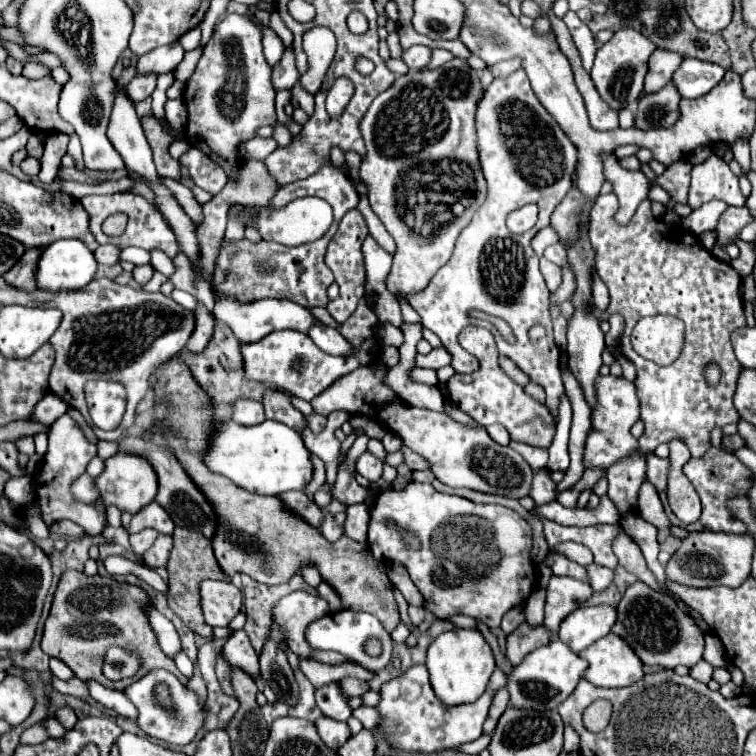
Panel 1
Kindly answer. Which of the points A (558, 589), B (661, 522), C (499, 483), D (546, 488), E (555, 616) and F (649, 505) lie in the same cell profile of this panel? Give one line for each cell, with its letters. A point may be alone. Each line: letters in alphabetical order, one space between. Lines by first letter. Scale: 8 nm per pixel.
A E
B F
C
D

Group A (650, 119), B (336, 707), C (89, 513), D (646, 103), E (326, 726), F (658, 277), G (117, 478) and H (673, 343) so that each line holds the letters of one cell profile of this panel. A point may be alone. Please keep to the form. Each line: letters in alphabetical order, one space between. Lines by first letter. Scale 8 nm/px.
A D
B
C
E
F
G
H

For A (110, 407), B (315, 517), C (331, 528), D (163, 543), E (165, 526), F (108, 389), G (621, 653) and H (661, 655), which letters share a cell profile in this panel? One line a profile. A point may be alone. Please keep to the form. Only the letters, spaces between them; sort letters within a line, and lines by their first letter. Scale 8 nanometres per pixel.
A F
B
C
D
E
G
H

